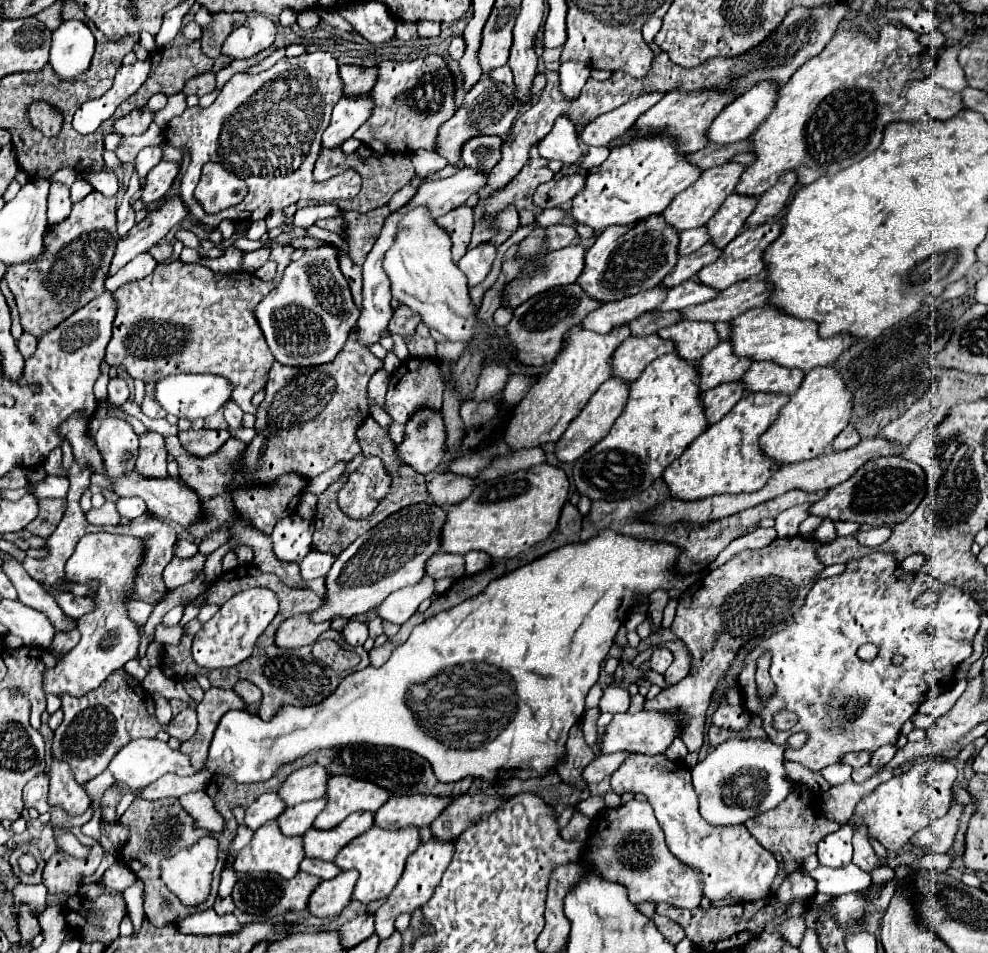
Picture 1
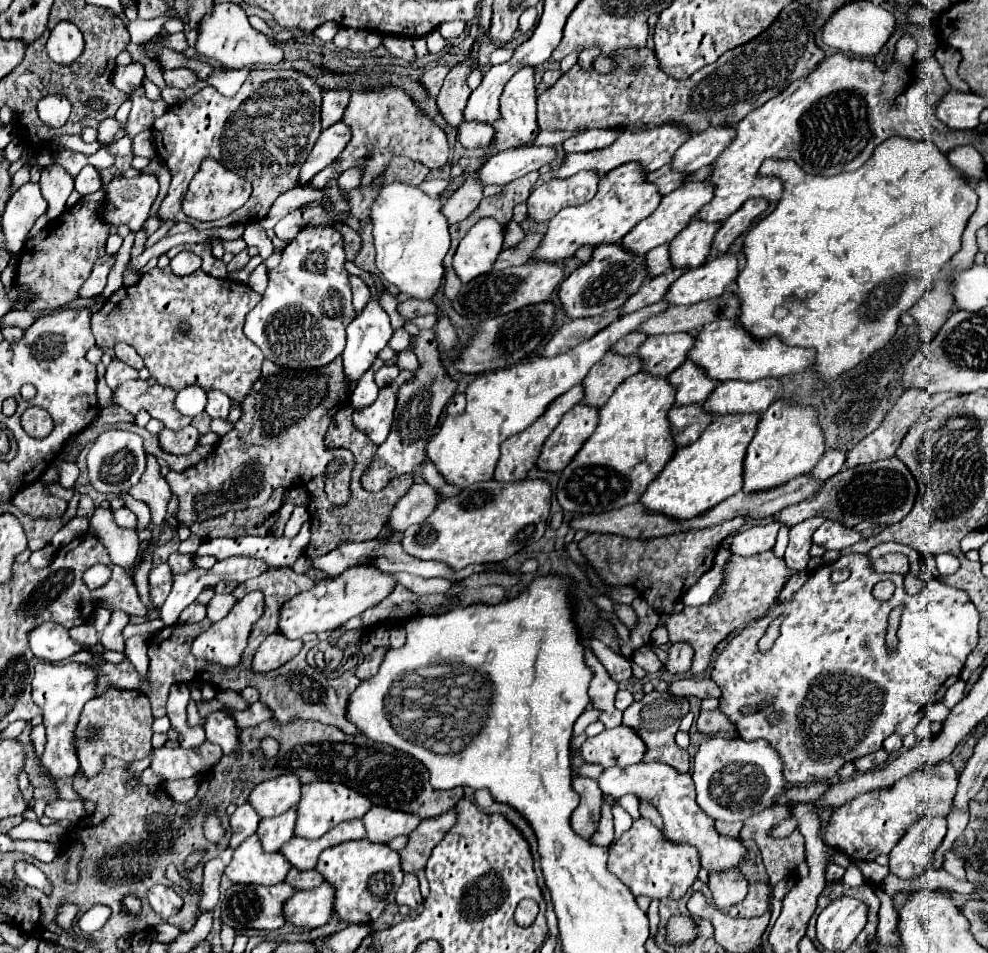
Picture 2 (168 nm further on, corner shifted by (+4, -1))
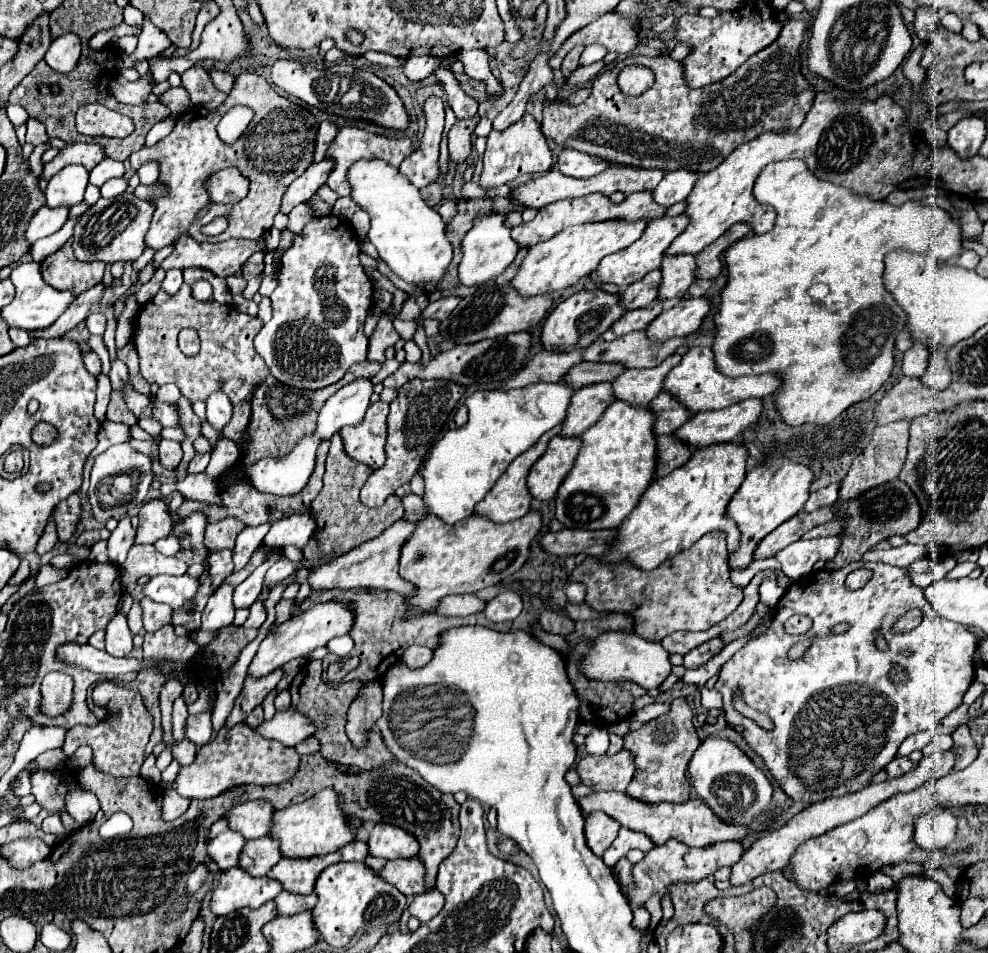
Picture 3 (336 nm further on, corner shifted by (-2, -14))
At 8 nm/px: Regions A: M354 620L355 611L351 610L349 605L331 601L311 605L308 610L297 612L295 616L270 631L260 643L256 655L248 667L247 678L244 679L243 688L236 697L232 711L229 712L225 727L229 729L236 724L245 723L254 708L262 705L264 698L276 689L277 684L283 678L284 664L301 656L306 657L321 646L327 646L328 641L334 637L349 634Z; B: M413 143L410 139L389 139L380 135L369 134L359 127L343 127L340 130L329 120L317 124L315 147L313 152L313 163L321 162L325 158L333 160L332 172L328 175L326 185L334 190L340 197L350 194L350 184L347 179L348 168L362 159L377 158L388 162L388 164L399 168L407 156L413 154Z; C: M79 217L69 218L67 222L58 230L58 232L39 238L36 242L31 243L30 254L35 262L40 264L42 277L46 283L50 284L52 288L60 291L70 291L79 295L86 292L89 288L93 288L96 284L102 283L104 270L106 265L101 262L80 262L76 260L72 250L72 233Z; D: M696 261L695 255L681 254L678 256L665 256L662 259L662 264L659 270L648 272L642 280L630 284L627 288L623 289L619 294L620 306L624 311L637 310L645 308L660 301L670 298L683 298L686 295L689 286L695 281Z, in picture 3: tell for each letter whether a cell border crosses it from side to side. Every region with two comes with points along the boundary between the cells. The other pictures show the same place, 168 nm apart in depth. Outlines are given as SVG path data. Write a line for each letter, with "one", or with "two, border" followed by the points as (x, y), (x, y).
A: two, border (281, 669), (274, 669), (261, 677), (247, 677)
B: two, border (339, 130), (327, 147), (325, 157)
C: two, border (70, 239), (50, 253), (40, 264)
D: two, border (659, 270), (661, 279), (656, 286), (657, 300)

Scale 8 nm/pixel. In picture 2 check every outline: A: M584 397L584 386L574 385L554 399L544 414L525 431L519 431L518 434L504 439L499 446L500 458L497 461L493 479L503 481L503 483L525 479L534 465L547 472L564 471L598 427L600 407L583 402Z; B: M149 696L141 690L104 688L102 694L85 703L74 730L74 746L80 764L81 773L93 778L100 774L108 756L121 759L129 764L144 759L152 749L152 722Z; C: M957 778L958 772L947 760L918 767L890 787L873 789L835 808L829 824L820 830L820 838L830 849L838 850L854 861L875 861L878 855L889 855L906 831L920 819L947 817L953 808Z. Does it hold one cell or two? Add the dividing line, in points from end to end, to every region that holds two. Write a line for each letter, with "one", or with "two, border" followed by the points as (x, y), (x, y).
A: two, border (582, 402), (578, 402), (570, 408), (545, 439), (536, 459), (537, 464)
B: one
C: one

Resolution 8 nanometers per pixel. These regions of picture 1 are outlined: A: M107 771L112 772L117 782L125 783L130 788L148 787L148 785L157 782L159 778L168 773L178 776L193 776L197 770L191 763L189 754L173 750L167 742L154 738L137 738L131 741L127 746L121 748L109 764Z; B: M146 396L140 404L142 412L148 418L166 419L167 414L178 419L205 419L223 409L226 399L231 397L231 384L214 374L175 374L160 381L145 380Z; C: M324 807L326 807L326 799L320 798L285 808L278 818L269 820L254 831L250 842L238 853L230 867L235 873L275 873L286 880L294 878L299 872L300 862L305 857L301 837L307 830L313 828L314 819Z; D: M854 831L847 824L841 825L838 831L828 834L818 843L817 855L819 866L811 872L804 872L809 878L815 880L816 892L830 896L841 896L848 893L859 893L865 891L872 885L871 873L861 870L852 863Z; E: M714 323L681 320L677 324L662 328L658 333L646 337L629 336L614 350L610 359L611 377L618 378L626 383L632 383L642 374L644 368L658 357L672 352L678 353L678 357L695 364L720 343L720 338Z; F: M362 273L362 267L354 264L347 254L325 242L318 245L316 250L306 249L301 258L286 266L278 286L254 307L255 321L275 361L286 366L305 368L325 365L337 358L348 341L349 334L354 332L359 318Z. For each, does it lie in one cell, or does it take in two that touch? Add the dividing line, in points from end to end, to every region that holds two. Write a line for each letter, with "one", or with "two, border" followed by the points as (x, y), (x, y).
A: one
B: two, border (157, 381), (154, 387), (154, 398), (167, 413)
C: two, border (275, 818), (278, 829), (285, 835), (301, 836)
D: two, border (851, 863), (839, 867), (819, 865)
E: two, border (658, 333), (660, 337), (670, 340), (674, 344), (675, 351)
F: two, border (339, 250), (338, 267), (349, 285), (352, 301), (358, 307)

